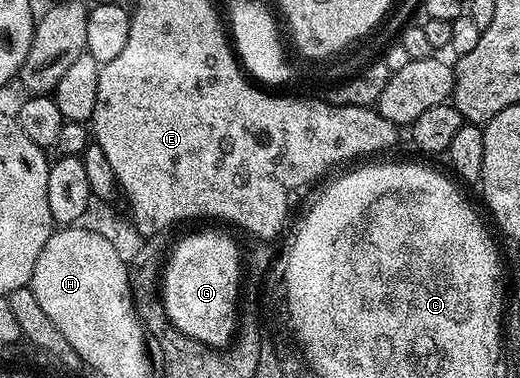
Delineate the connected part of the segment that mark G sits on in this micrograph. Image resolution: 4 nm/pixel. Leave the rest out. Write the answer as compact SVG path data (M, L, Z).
M195 232L176 241L161 274L161 297L170 322L181 333L212 348L228 346L237 329L235 306L240 280L243 256L227 235Z

